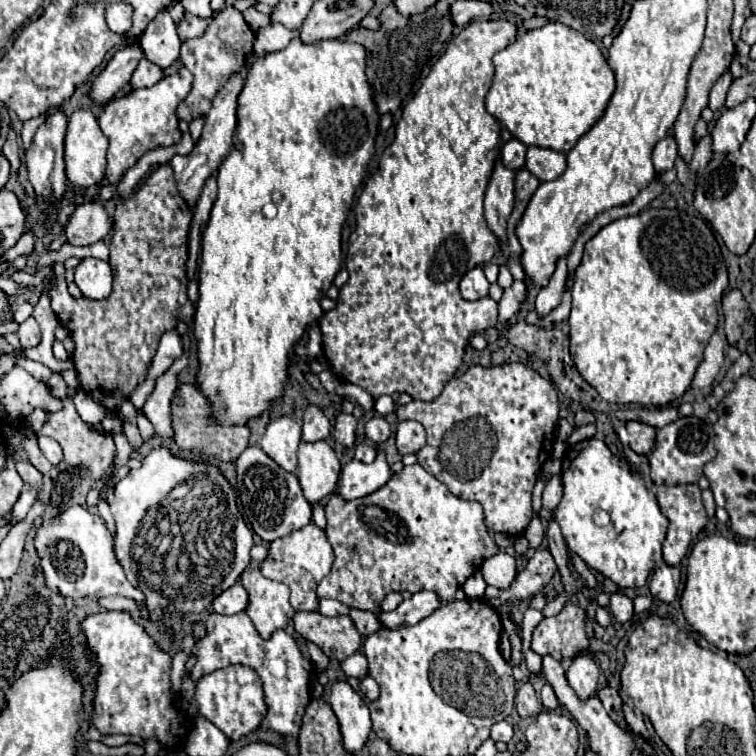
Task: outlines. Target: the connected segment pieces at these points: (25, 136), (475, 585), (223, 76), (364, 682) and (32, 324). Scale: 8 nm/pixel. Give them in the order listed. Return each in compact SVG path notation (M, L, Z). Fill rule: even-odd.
M50 107L45 113L41 114L39 117L31 119L24 123L23 129L21 131L23 150L27 150L30 147L37 127L39 127L39 125L41 125L41 123L45 121L45 117L47 117L47 115L55 113L55 109L56 107Z
M473 573L473 577L469 577L463 585L463 593L469 597L469 599L481 599L485 595L485 583L483 583L483 577L477 573Z
M227 7L225 11L221 11L213 23L209 25L209 29L205 31L205 35L195 37L195 39L187 39L181 45L181 61L183 65L193 73L195 81L193 81L193 89L191 93L185 97L185 101L177 107L177 115L179 119L191 121L199 115L207 115L211 109L211 103L217 95L217 91L227 83L227 79L231 75L235 75L237 71L241 71L247 55L253 49L253 41L255 41L255 33L251 31L251 27L245 23L243 13L237 11L235 7Z
M365 677L359 681L359 691L365 695L367 701L375 701L379 697L379 685L371 677Z
M29 317L27 321L23 321L23 323L19 325L17 335L19 335L19 339L21 339L21 347L23 347L23 349L37 347L39 341L41 341L41 331L39 331L39 323L35 321L35 317Z

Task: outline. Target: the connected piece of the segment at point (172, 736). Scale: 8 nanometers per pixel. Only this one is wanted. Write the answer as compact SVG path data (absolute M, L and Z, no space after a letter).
M105 611L81 621L89 653L99 665L93 697L93 727L101 735L155 739L165 751L181 753L191 731L191 717L177 705L179 693L171 691L171 655L163 651L151 635L127 613Z

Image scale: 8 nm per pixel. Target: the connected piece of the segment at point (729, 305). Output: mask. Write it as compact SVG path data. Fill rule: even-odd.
M731 289L723 297L723 315L725 315L725 333L727 341L735 345L741 337L741 325L745 321L745 315L749 311L749 305L739 289Z

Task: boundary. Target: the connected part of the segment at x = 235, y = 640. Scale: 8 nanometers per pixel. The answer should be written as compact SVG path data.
M209 613L207 635L195 643L193 655L197 657L191 669L193 681L197 681L205 673L211 673L215 669L223 669L229 665L237 665L237 663L255 669L265 689L267 717L263 719L263 723L283 735L299 733L305 707L311 701L309 687L311 687L311 677L313 677L313 665L309 659L301 655L295 639L289 633L279 629L273 633L269 641L265 641L259 637L257 629L253 627L251 619L245 613L235 613L235 615Z

